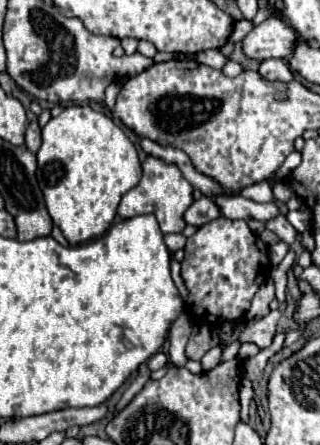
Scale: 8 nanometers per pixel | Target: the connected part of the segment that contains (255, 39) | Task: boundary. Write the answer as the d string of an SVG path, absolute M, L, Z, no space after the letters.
M269 17L245 35L241 47L249 59L289 59L289 51L293 51L293 39L299 39L299 33L287 21Z

